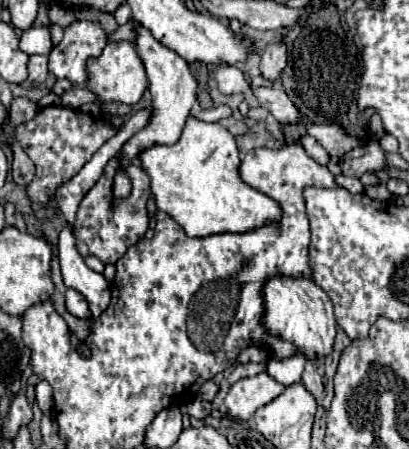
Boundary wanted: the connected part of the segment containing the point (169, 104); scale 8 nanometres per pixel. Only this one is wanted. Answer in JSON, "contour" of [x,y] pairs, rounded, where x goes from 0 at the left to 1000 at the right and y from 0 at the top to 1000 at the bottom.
{"contour":[[[325,47],[325,69],[330,69],[330,105],[335,105],[335,118],[355,145],[355,158],[359,158],[359,176],[364,176],[364,203],[369,203],[369,216],[374,216],[374,229],[369,229],[369,243],[374,243],[374,261],[364,269],[364,278],[330,296],[296,332],[291,350],[296,350],[296,376],[286,381],[281,390],[281,403],[276,403],[276,430],[281,439],[306,439],[315,434],[320,425],[320,408],[306,390],[306,372],[335,354],[340,336],[350,336],[355,327],[369,327],[369,323],[423,323],[438,305],[443,305],[443,292],[447,292],[447,278],[457,269],[457,256],[467,252],[467,238],[477,229],[477,198],[482,198],[482,180],[477,171],[467,167],[457,140],[428,118],[418,114],[413,105],[403,105],[399,96],[389,96],[369,69],[359,69],[355,60],[340,60],[340,51]]]}

